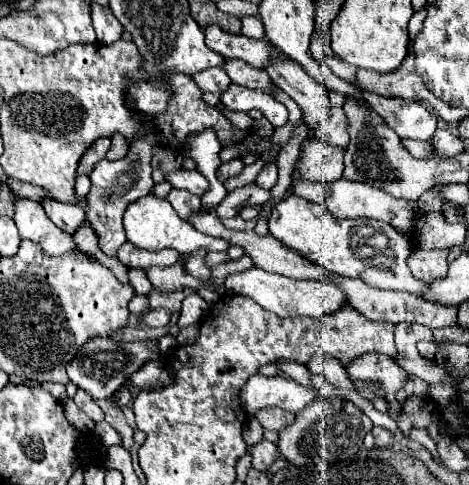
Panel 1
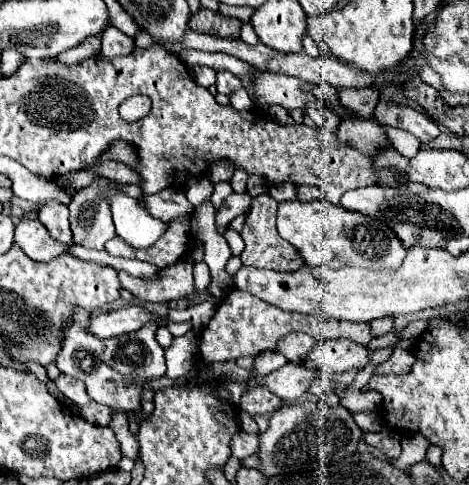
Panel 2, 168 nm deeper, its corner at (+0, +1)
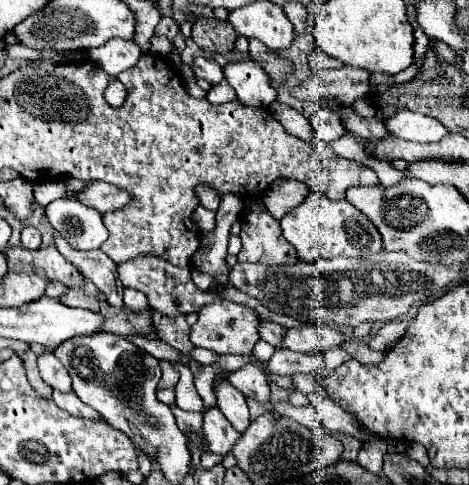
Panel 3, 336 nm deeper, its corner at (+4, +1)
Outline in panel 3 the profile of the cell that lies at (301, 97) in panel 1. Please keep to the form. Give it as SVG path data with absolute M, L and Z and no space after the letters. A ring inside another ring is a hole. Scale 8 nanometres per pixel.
M318 109L312 115L310 125L312 125L314 133L326 143L332 143L332 141L340 139L346 133L342 123L340 123L340 117L332 109Z

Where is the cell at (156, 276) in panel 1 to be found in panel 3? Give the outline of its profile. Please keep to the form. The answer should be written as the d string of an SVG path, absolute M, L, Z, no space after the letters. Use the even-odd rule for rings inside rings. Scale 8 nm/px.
M24 227L24 231L22 231L22 247L24 249L38 249L40 243L42 243L40 231L34 229L34 227Z

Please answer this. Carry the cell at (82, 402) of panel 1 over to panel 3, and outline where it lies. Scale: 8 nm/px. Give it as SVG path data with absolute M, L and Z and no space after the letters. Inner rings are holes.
M44 351L42 355L38 355L38 369L42 379L52 387L52 389L60 389L64 393L72 391L72 381L68 371L64 369L64 365L54 357L52 351Z

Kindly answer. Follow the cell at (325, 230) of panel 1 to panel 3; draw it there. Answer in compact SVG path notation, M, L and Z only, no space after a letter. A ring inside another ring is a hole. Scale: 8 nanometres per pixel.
M310 193L296 209L280 221L284 237L294 245L302 261L330 259L336 255L360 257L382 249L382 237L372 221L348 201L330 201L320 193Z

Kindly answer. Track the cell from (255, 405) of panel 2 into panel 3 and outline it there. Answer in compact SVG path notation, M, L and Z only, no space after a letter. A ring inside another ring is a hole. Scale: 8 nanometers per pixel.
M246 365L240 371L230 373L228 381L242 391L246 397L252 397L256 401L268 403L270 401L270 387L268 387L268 379L264 375L262 369L258 369L256 365Z

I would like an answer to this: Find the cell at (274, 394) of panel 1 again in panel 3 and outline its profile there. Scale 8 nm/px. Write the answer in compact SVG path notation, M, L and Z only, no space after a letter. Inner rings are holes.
M276 349L268 367L276 375L316 373L324 365L324 353L296 353L290 349Z

